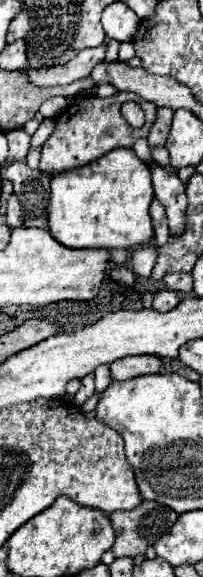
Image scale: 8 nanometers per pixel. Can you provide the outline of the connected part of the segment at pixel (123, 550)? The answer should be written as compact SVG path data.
M146 500L134 510L116 510L108 518L116 532L116 542L110 552L116 558L134 558L146 554L146 548L174 526L178 514L158 502Z

